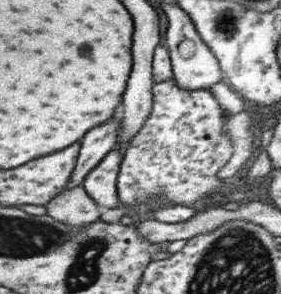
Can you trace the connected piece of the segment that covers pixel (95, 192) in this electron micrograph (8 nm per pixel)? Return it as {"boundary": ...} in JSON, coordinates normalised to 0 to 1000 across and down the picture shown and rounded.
{"boundary":[[[416,503],[388,514],[356,554],[299,605],[292,633],[370,718],[409,714],[434,694],[420,646],[420,602],[441,531]]]}

